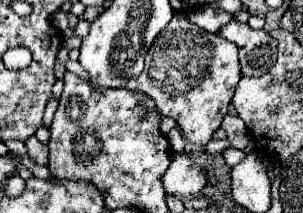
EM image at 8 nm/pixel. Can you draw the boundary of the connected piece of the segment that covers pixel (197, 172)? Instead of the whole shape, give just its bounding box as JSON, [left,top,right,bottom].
[162,152,206,196]

